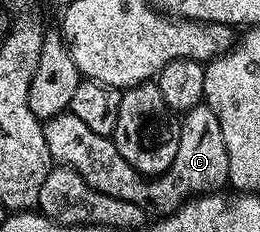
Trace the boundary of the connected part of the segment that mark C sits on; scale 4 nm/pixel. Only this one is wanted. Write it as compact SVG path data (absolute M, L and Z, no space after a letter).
M205 103L182 114L177 159L173 159L173 163L160 177L150 179L121 159L111 137L102 137L89 131L89 127L85 127L85 123L81 123L81 119L77 119L77 115L70 111L59 113L46 122L43 134L52 158L60 166L75 169L77 175L89 183L89 187L105 195L113 195L113 199L137 203L137 207L145 211L151 212L152 209L155 215L173 213L183 206L184 201L222 190L228 184L229 155L225 151L225 135L221 135L221 123L217 123L217 115L213 115Z

